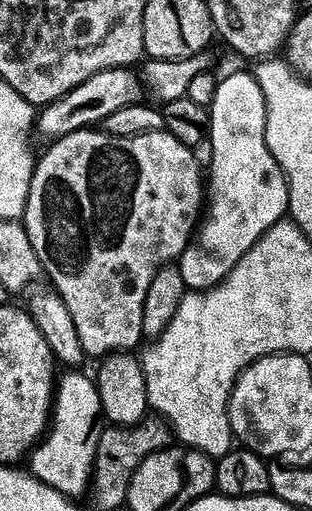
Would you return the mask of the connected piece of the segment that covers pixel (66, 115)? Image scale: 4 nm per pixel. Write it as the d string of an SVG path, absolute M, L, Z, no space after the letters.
M130 67L105 69L89 78L83 85L77 86L69 94L65 94L60 100L46 105L37 116L37 132L47 139L47 142L60 140L74 132L85 132L101 126L111 114L135 104L144 103L145 88L138 75L133 74Z

